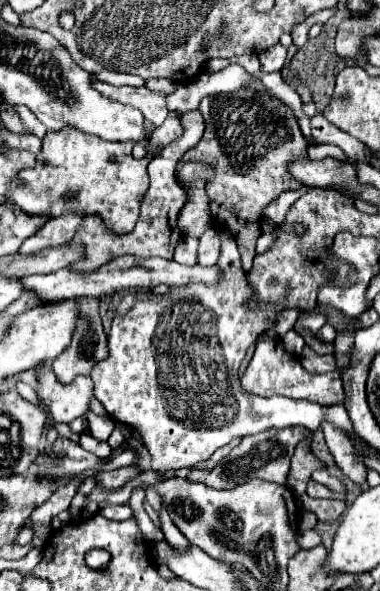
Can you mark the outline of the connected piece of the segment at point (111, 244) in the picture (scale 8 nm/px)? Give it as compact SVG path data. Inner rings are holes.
M191 110L191 112L185 112L183 114L183 126L185 126L185 134L177 140L177 142L171 142L169 146L163 148L163 152L159 154L159 158L153 158L149 162L149 178L151 178L151 186L143 198L143 204L141 204L141 216L137 220L137 226L133 232L129 234L111 234L111 230L107 230L105 222L91 214L91 216L85 216L85 220L81 222L73 242L81 242L85 244L85 258L81 258L79 262L75 262L71 268L75 270L81 270L81 272L89 272L89 270L95 270L103 264L107 264L111 258L117 258L117 256L123 256L123 254L133 254L137 258L151 258L151 256L159 256L159 258L165 258L165 260L173 260L173 250L175 246L179 244L183 232L177 228L177 220L179 220L179 212L181 208L185 206L185 190L181 188L177 176L175 176L175 166L179 162L179 158L191 150L191 146L197 146L201 136L203 136L203 130L205 130L205 124L203 124L203 116L199 110ZM169 208L173 208L173 228L169 224Z

